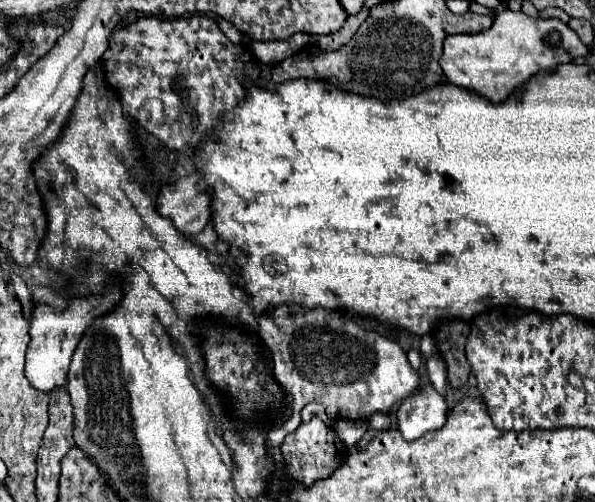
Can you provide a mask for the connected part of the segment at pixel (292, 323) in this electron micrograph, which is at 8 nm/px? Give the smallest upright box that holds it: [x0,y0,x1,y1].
[259,306,419,446]

